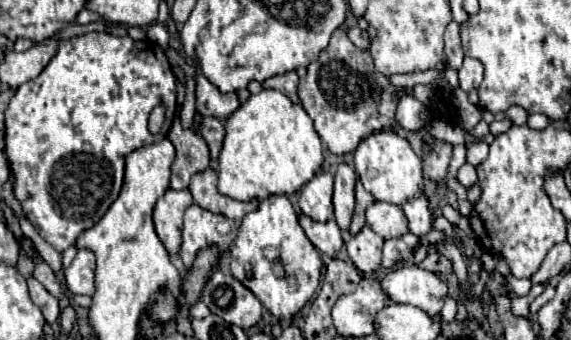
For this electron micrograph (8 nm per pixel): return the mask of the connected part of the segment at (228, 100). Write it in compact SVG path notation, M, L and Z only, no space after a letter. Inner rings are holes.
M204 75L196 77L196 109L204 117L226 119L230 117L230 113L234 113L234 109L246 103L248 97L250 97L248 89L242 89L242 101L240 101L240 93L222 95Z

